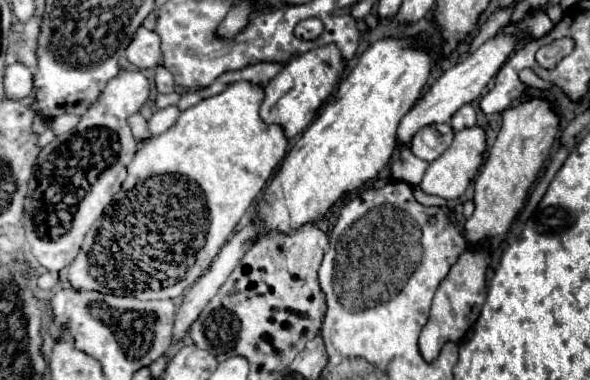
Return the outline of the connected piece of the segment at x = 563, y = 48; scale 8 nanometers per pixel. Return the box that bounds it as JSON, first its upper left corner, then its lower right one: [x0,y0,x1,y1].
[536,39,572,69]

